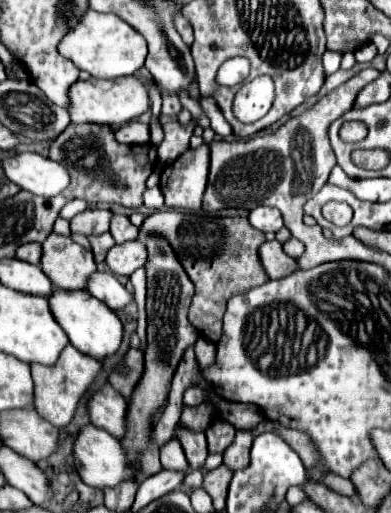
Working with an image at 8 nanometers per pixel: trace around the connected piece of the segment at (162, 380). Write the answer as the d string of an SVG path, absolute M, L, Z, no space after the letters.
M149 234L145 236L145 246L149 252L145 272L147 272L147 348L145 348L145 366L143 376L137 382L131 400L127 404L127 422L125 422L125 434L119 440L119 444L127 452L129 468L133 468L135 462L143 462L143 468L139 468L139 480L155 474L161 470L159 462L159 448L151 440L153 420L161 414L169 388L171 378L175 374L175 368L179 366L187 346L195 344L199 338L199 332L191 326L187 320L187 312L193 298L193 284L177 260L177 254L173 252L171 244L163 236Z

